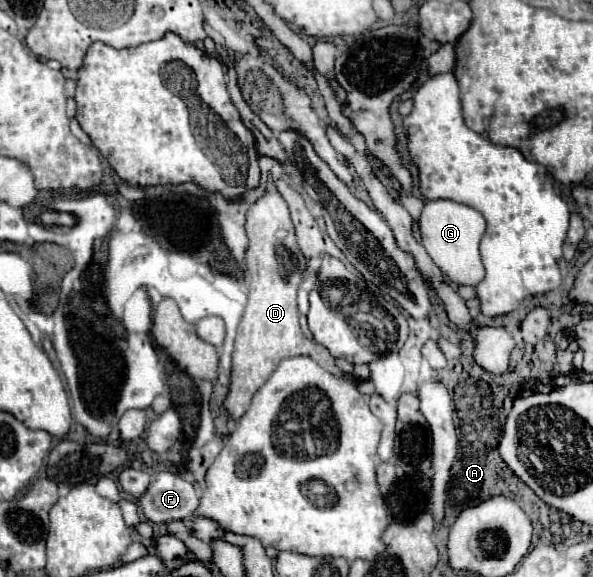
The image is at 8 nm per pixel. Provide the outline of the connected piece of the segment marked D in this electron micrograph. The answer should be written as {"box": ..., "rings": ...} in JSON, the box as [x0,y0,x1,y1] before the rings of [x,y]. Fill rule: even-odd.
{"box":[225,178,345,420],"rings":[[[269,178],[265,194],[249,206],[245,232],[249,238],[247,248],[247,274],[249,274],[249,302],[245,306],[243,318],[239,322],[235,350],[233,350],[233,372],[229,396],[225,408],[233,420],[241,418],[251,404],[255,392],[267,382],[271,372],[283,358],[291,356],[311,356],[325,370],[335,376],[345,376],[337,366],[329,350],[315,340],[307,340],[299,328],[299,310],[297,310],[297,286],[301,272],[307,266],[305,256],[297,248],[295,228],[289,216],[287,202],[277,192],[273,178]]]}

